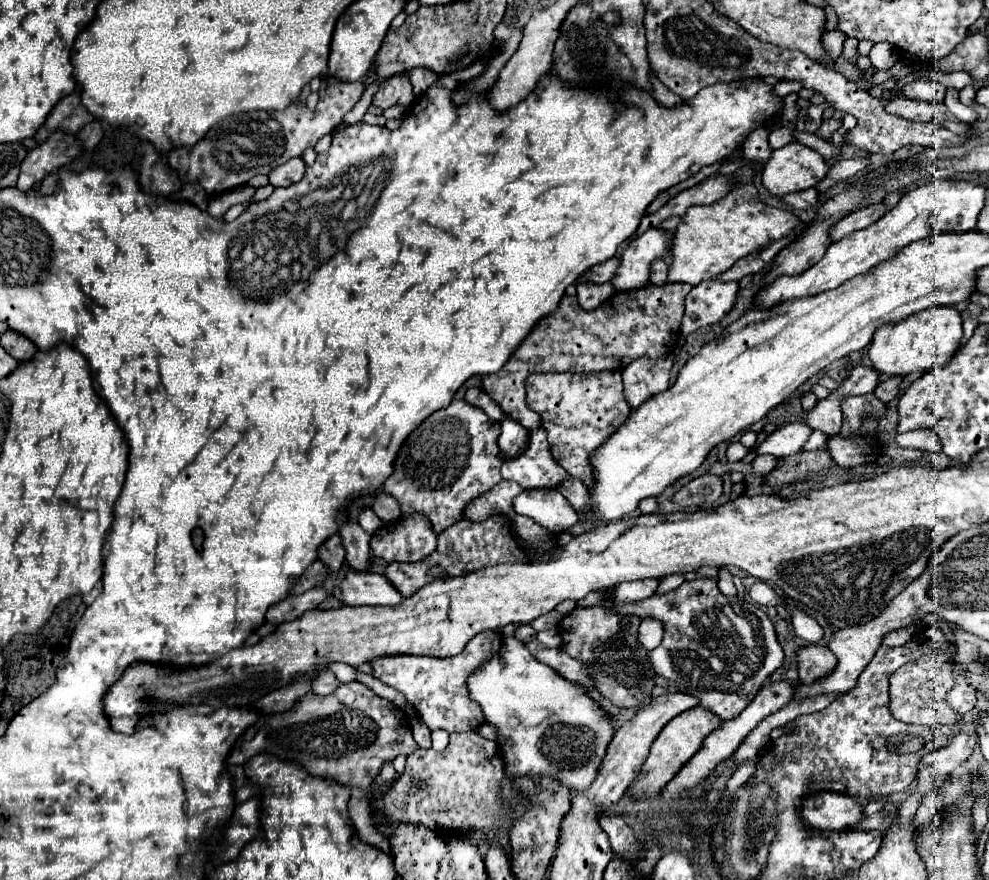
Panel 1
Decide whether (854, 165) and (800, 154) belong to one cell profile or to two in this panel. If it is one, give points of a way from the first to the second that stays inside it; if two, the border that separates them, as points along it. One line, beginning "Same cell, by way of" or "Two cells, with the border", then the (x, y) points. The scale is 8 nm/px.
Two cells, with the border (816, 188), (817, 184), (828, 174), (828, 171), (830, 170), (830, 165)

